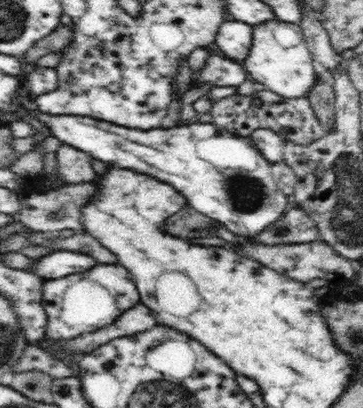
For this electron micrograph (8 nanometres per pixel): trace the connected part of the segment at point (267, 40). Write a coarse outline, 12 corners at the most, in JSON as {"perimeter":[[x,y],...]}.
{"perimeter":[[253,25],[241,62],[282,98],[306,98],[318,76],[300,26]]}

